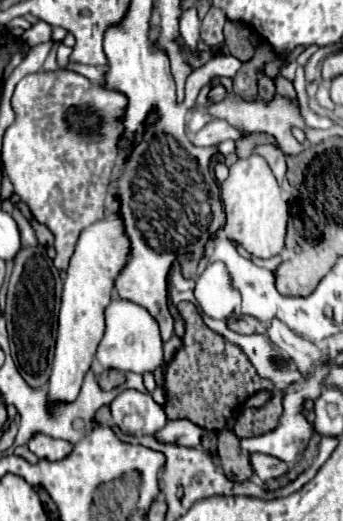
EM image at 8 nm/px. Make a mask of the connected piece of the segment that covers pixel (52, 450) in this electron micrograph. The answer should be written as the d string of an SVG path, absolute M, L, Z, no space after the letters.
M34 435L28 443L28 449L36 457L46 459L46 461L58 461L58 459L64 459L72 453L72 445L68 441L54 439L48 435Z

